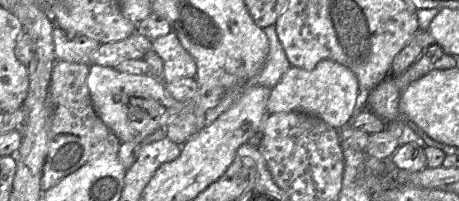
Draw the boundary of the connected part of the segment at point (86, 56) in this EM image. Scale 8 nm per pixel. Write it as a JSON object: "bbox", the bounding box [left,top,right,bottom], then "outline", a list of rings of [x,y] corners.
{"bbox":[54,27,101,65],"outline":[[[54,27],[54,51],[57,60],[91,65],[91,55],[101,45],[100,42],[87,36],[67,33]]]}

